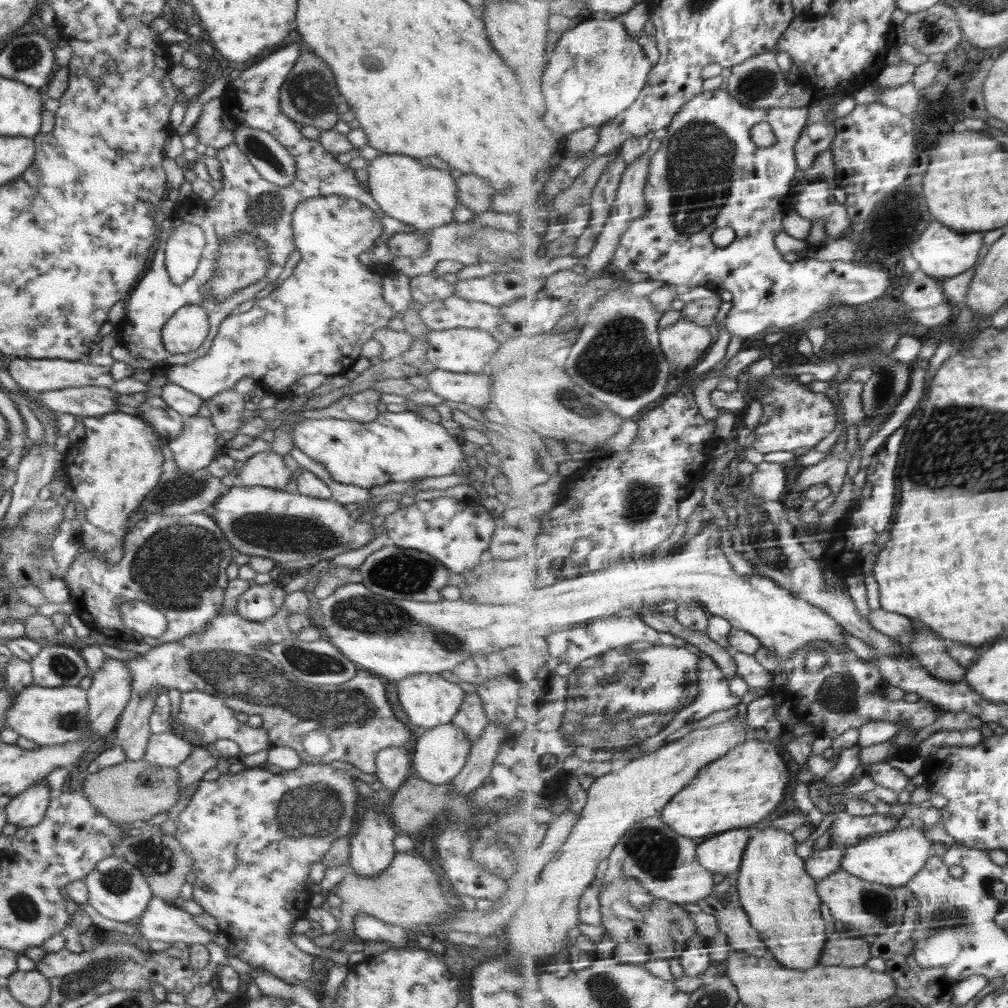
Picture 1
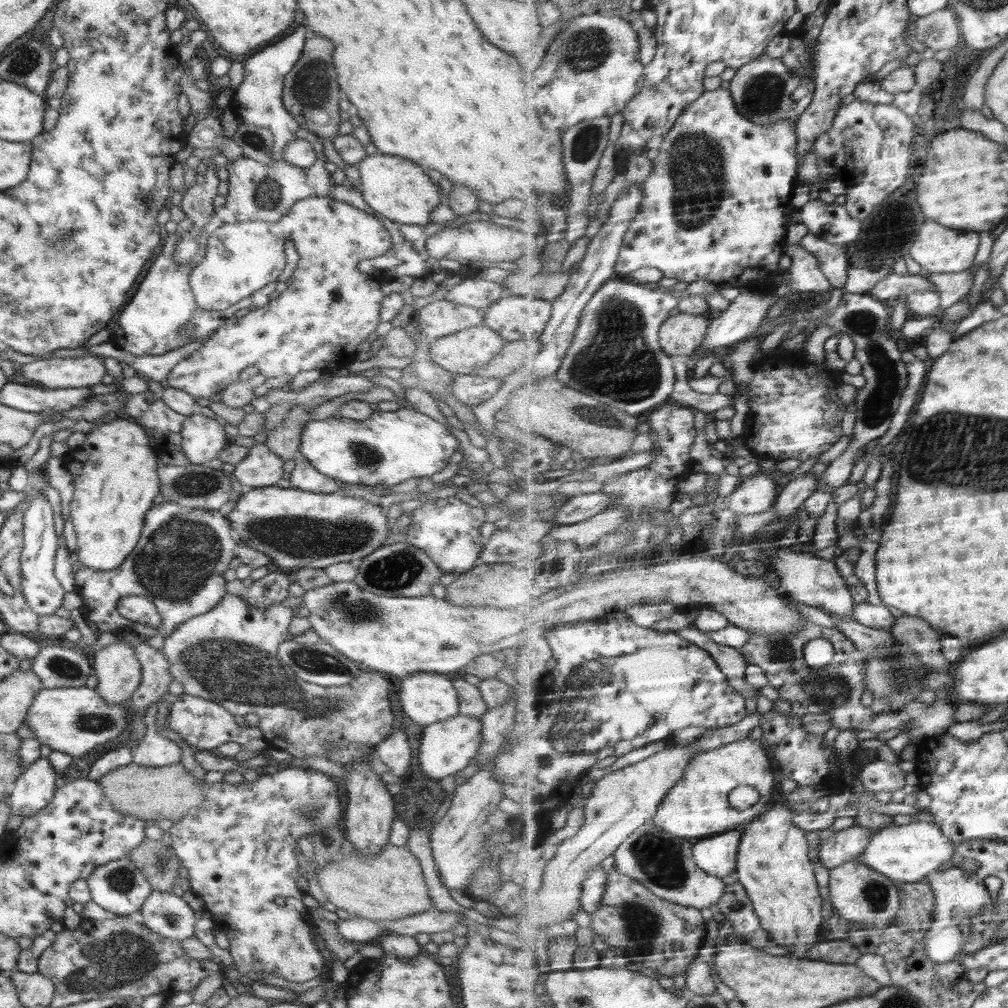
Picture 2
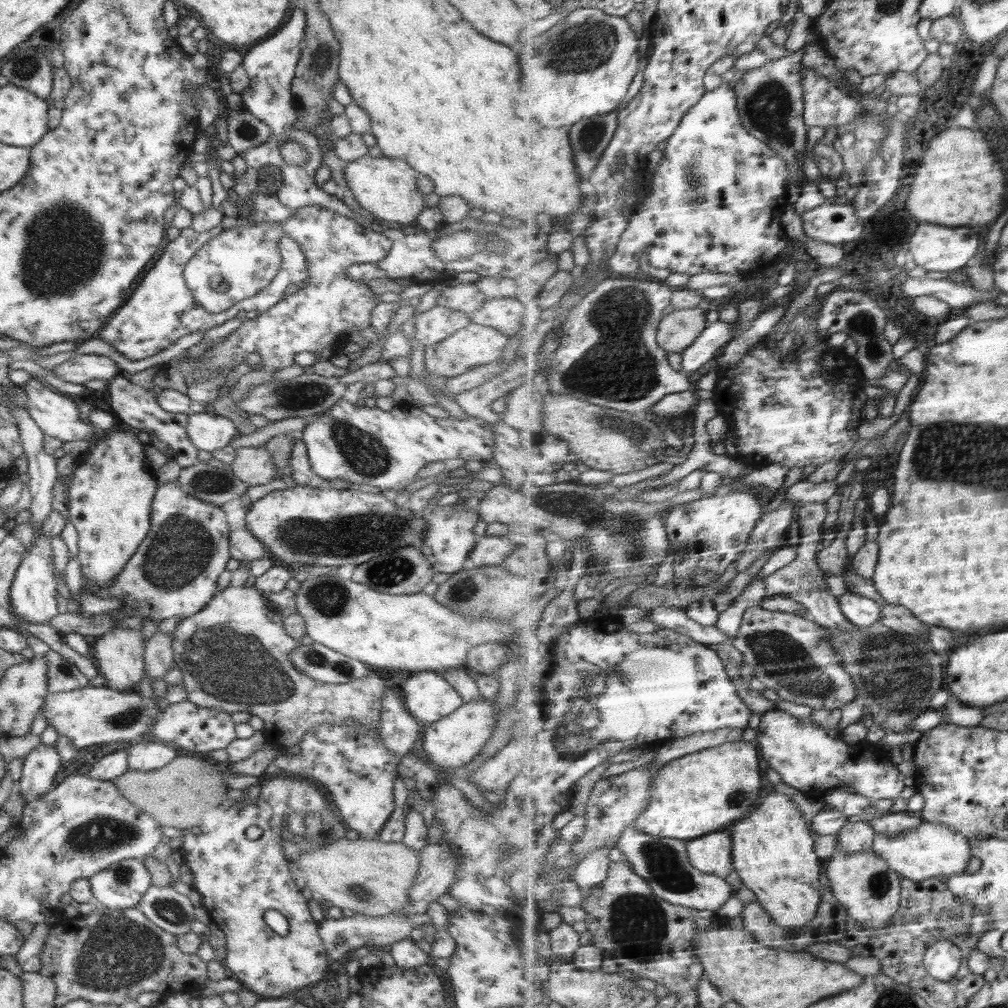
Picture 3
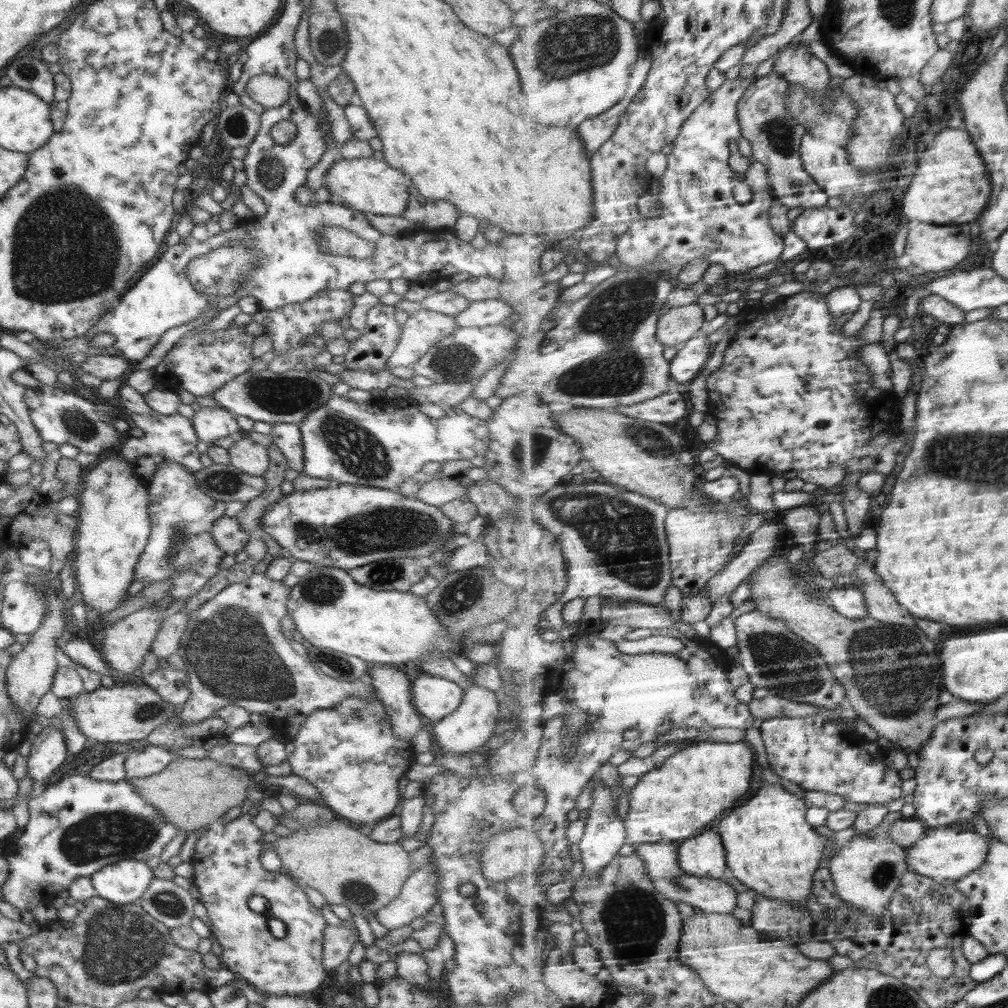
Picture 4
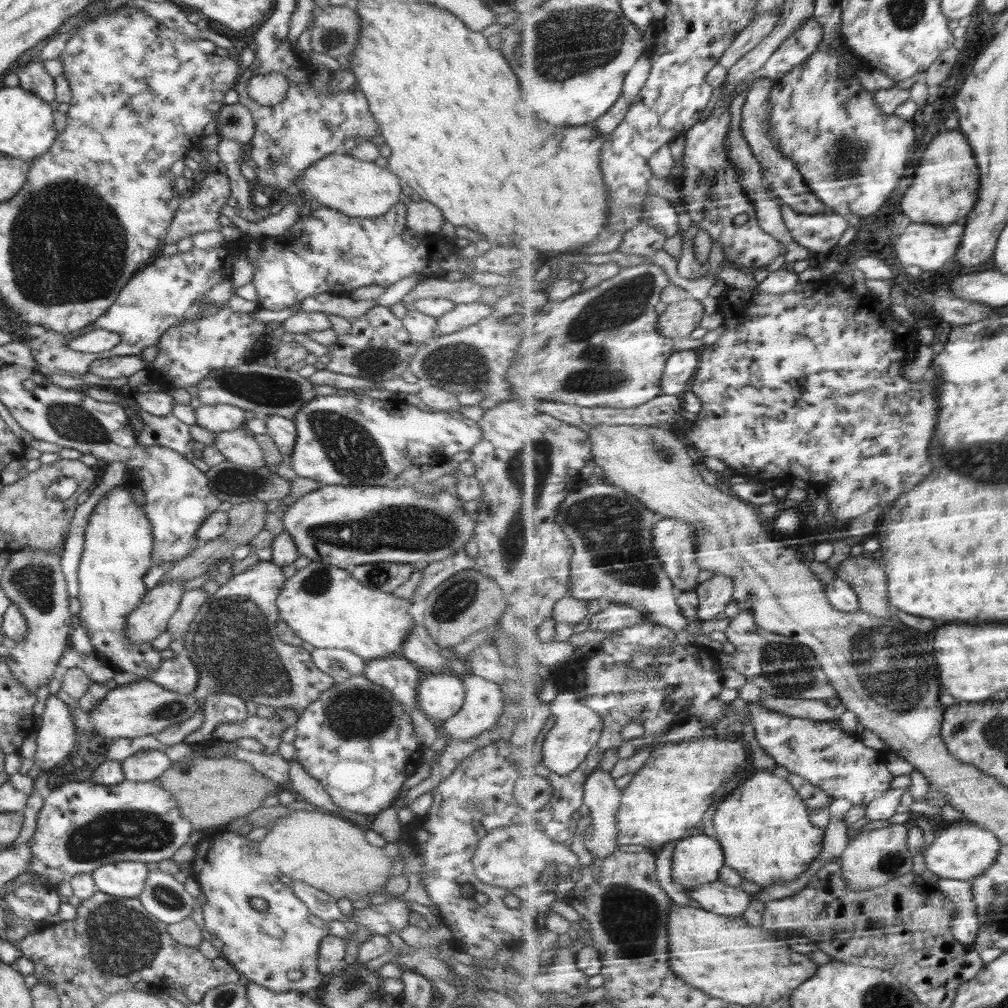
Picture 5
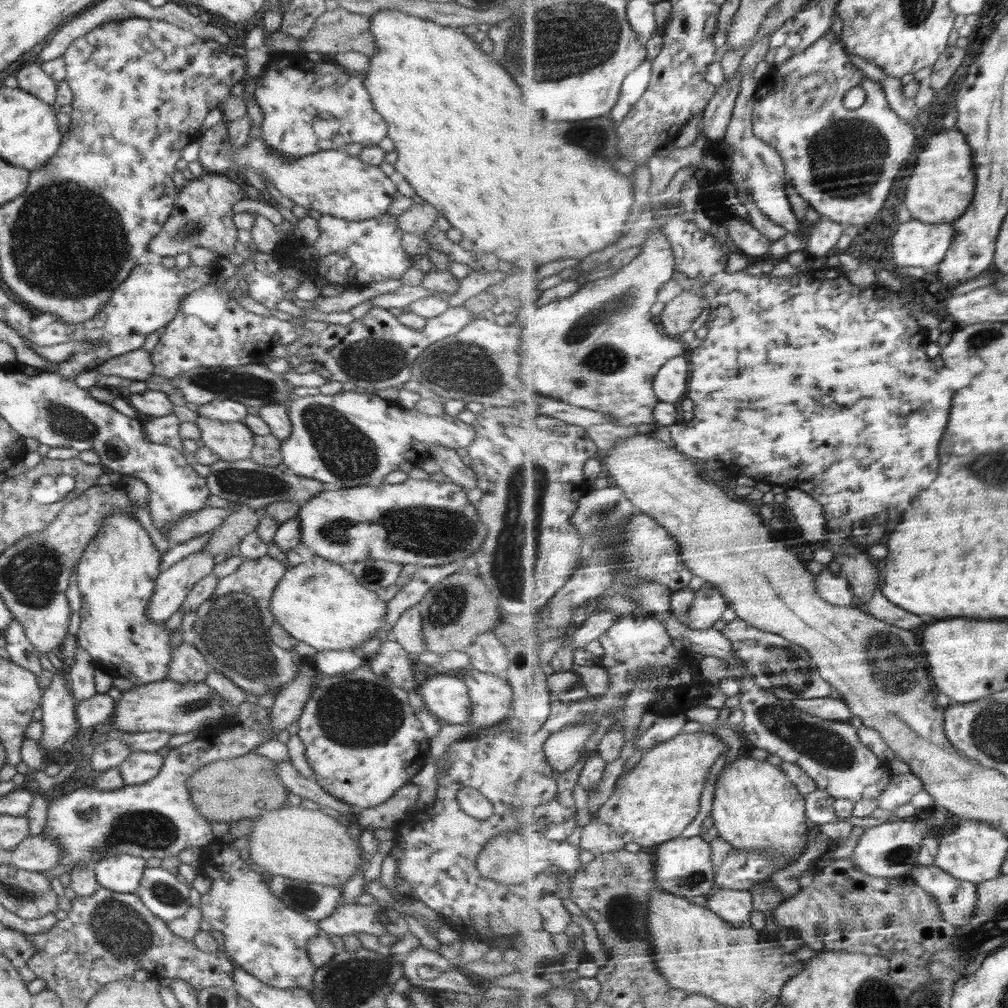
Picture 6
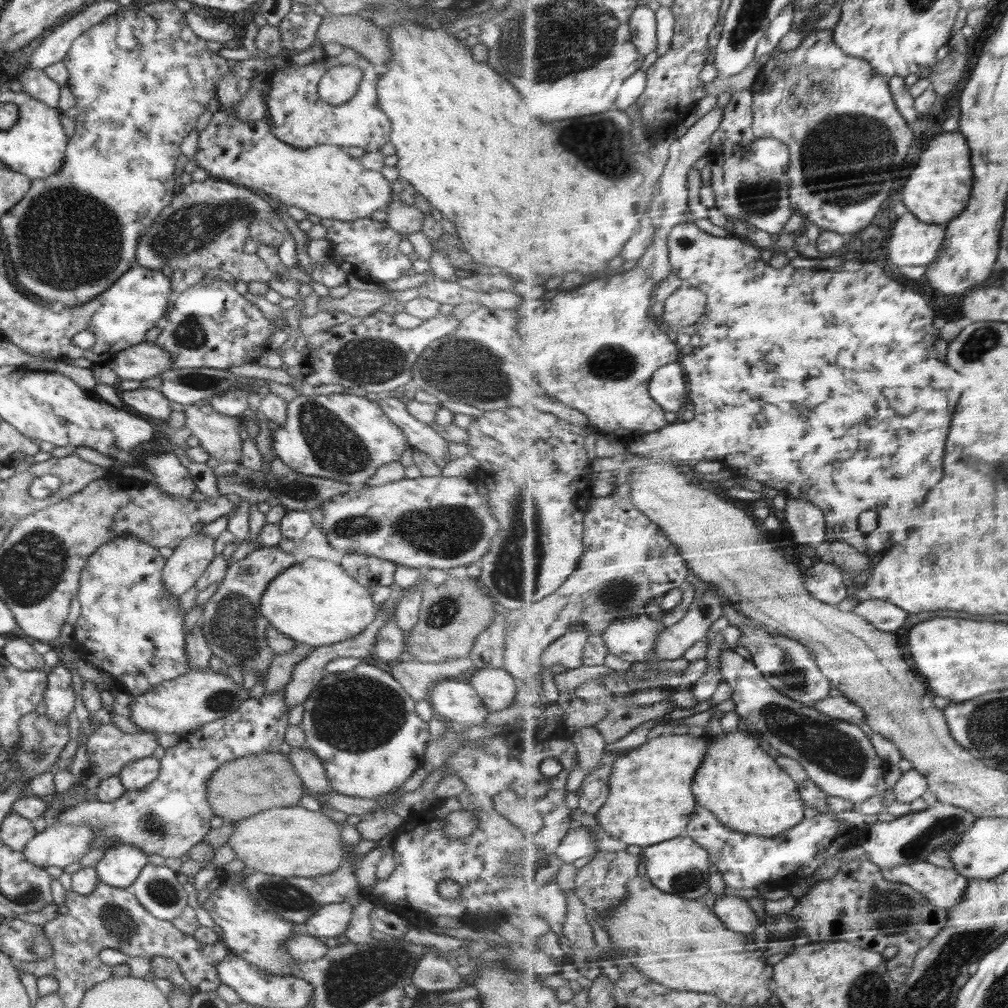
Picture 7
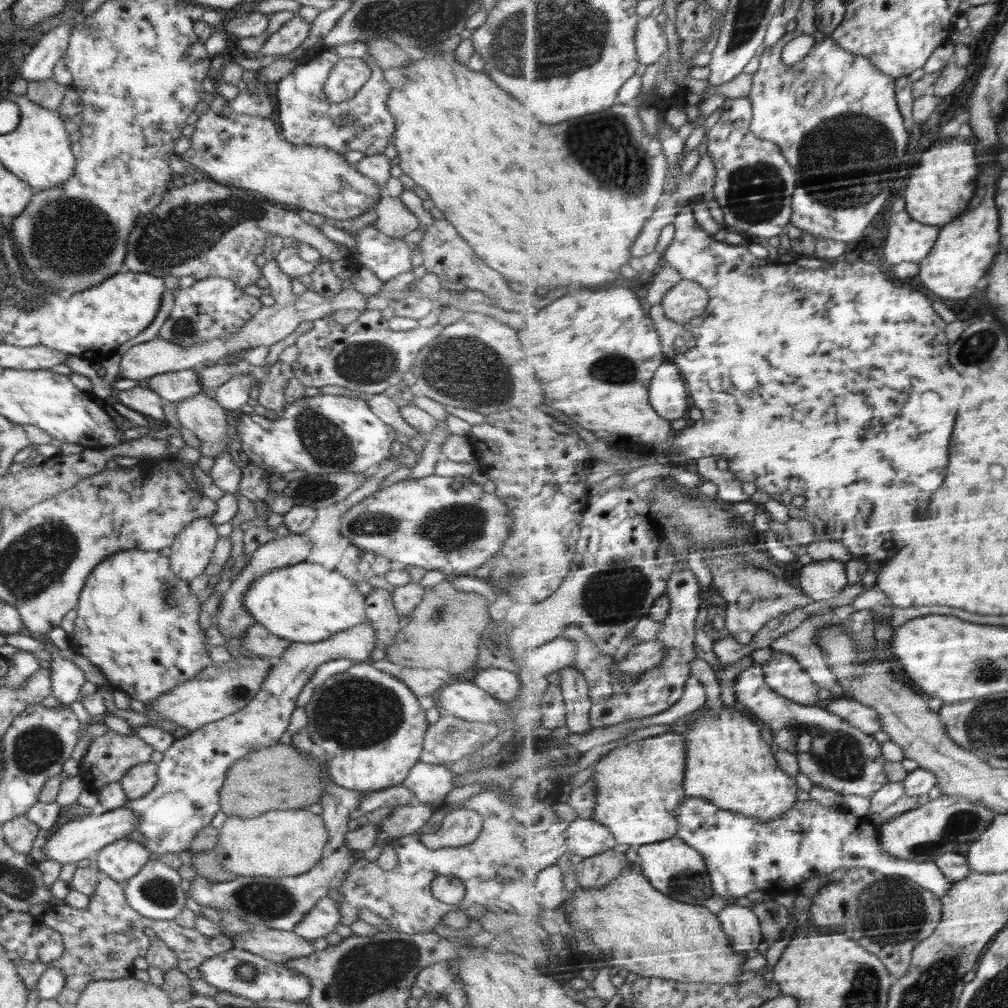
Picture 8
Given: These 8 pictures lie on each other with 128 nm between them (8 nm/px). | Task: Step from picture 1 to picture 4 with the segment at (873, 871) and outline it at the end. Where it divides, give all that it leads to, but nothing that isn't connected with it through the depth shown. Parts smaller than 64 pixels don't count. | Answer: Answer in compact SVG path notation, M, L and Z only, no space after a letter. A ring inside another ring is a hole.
M949 826L932 827L920 842L906 847L908 866L913 873L940 878L940 880L949 879L952 882L963 881L986 864L995 839L992 835L982 836L977 831L958 832L958 828Z

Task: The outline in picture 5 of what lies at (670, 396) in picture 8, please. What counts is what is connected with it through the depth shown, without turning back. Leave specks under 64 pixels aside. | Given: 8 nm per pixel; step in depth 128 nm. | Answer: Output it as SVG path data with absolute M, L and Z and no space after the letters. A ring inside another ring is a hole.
M701 350L678 351L668 361L663 392L682 396L691 389L698 369L701 368Z

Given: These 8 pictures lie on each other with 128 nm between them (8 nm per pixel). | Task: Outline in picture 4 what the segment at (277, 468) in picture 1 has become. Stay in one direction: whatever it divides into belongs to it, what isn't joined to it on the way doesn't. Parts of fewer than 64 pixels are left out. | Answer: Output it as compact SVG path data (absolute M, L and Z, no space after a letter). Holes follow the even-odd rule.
M248 436L236 438L228 449L229 464L249 476L263 476L269 466L267 449Z

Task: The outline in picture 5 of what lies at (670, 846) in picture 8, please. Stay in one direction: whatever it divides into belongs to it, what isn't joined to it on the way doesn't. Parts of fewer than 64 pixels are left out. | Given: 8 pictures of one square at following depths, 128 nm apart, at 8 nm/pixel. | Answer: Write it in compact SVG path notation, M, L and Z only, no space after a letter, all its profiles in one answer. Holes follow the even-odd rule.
M706 834L681 839L673 852L673 881L683 890L697 890L720 881L721 871L726 865L725 848L718 838Z

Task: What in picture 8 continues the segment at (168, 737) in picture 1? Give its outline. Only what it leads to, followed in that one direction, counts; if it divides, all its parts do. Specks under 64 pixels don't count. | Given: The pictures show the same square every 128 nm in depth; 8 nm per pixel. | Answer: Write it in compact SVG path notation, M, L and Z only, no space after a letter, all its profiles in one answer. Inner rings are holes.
M150 761L132 766L119 780L129 800L138 800L146 796L156 782L158 782L157 764Z

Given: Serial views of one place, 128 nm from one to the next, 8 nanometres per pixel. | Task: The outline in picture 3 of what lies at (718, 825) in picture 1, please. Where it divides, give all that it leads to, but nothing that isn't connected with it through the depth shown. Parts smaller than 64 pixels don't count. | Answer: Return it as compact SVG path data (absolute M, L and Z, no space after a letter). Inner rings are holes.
M756 741L728 742L722 746L688 754L662 767L652 785L652 801L634 827L652 836L691 841L719 831L720 828L729 830L740 819L758 811L756 806L760 807L762 804L760 794L762 794L762 772L760 772L760 754L756 750Z

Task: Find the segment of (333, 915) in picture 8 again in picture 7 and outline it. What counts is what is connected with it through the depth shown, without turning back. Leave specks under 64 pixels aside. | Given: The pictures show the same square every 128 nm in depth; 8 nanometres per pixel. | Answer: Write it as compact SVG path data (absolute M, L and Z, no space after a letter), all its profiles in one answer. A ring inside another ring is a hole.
M345 901L324 904L308 918L303 931L320 940L343 935L350 923L352 910L353 906Z

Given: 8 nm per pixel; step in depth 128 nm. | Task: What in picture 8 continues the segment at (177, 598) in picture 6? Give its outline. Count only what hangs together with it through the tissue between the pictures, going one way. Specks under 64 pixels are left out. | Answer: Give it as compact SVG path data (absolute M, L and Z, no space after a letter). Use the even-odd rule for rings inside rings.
M198 517L192 519L189 526L186 526L177 538L174 538L174 543L169 547L172 553L169 556L170 567L176 573L176 576L191 581L196 576L200 576L205 572L213 552L217 539L219 538L216 526L212 523L210 517Z

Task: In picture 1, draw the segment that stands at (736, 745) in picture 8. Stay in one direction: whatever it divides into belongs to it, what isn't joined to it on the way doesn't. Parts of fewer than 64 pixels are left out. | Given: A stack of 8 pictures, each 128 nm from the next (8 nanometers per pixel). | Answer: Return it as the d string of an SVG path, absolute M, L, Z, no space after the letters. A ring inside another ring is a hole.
M770 823L754 831L739 876L741 899L746 911L751 915L753 925L761 932L772 958L784 962L784 966L812 968L820 962L820 956L827 946L826 920L822 918L822 899L818 893L819 881L809 874L808 863L798 855L798 840L792 831L772 827Z

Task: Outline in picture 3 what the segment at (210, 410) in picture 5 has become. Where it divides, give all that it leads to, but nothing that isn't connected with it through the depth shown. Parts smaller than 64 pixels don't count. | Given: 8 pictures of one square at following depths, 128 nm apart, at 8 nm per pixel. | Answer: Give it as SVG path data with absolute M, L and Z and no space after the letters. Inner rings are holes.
M204 411L198 412L198 414L191 412L188 416L188 437L198 450L212 452L216 449L225 448L226 446L231 445L231 441L239 436L238 428L234 425L234 422L222 415Z

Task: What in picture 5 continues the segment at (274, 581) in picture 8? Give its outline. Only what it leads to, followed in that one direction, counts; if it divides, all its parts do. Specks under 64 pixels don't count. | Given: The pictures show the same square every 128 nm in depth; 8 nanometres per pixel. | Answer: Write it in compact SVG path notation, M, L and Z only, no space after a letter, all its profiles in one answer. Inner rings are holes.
M311 561L308 566L298 569L292 577L284 581L284 587L276 597L280 619L292 628L298 638L309 642L314 648L349 650L365 661L403 656L404 639L416 623L410 614L411 606L410 600L364 586L351 575L348 567L341 569L320 561Z

